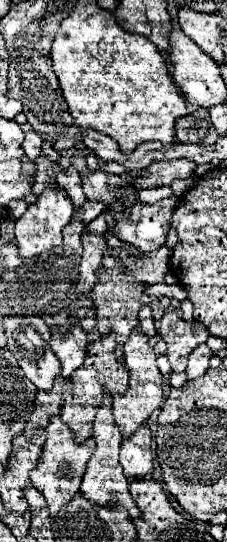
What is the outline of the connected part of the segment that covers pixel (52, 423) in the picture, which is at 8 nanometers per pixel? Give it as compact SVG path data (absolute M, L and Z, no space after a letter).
M59 414L49 418L45 432L47 432L47 440L43 444L37 466L29 472L29 478L31 478L33 486L45 496L45 500L49 504L49 512L57 514L77 492L80 492L85 466L95 450L95 440L89 438L89 440L77 442L75 434L71 434L71 428L67 428L67 424L63 424Z

